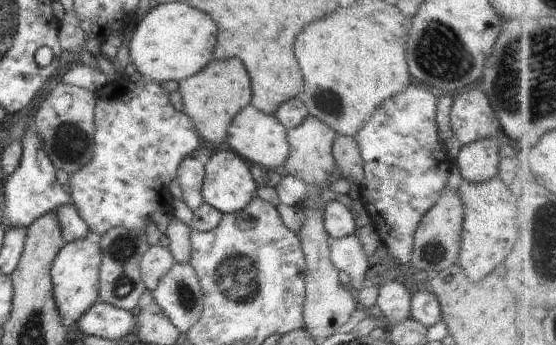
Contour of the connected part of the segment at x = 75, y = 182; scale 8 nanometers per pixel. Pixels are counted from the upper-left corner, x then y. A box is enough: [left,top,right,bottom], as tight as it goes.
[67,74,199,236]

